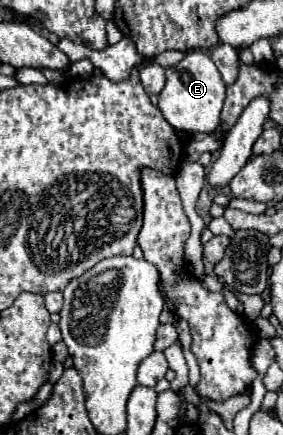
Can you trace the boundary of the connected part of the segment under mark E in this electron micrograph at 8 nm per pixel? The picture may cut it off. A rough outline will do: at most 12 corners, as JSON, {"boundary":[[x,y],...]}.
{"boundary":[[210,55],[166,69],[158,109],[174,129],[212,133],[226,85]]}

